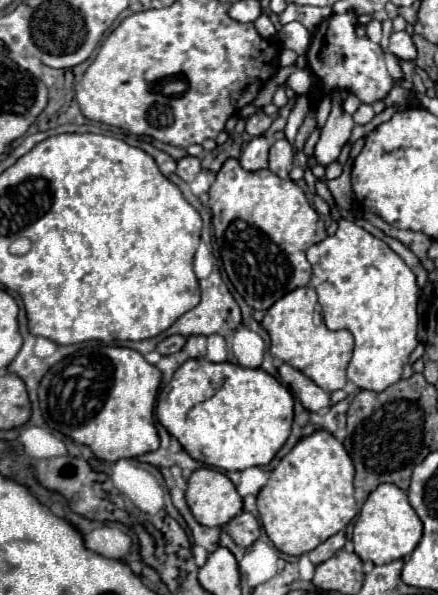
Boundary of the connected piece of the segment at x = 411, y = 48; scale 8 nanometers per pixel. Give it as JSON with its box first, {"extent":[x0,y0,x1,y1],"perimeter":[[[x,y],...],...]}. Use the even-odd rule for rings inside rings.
{"extent":[389,32,417,60],"perimeter":[[[393,32],[389,38],[389,52],[401,60],[413,60],[417,56],[415,44],[407,32]]]}

